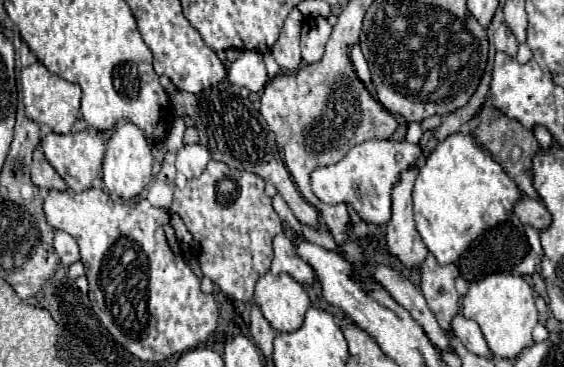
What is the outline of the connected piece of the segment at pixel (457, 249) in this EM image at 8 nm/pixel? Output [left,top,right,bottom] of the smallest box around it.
[413,132,523,264]

